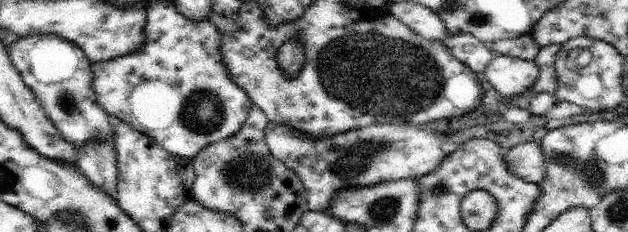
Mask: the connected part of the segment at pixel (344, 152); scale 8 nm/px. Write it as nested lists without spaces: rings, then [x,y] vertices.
[[[270,122],[266,133],[270,153],[302,179],[307,189],[307,207],[313,212],[326,211],[332,197],[350,187],[372,187],[384,181],[418,179],[428,175],[440,167],[451,145],[448,136],[411,125],[370,124],[324,139],[313,139],[312,135],[305,135],[292,127]]]

